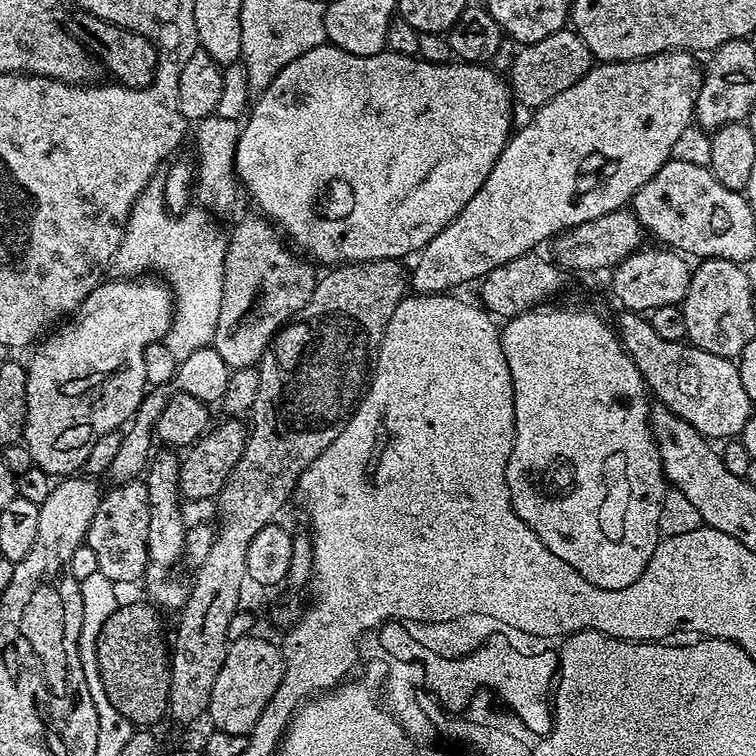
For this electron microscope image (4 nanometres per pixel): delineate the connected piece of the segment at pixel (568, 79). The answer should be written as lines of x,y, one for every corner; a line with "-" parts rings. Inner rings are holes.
561,30
542,38
533,44
525,44
519,49
510,69
510,87
515,103
525,104
528,110
535,110
550,102
562,90
570,90
594,67
592,52
582,42
575,30

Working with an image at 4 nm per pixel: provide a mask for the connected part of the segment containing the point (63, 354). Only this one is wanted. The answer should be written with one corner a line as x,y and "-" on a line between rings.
112,278
112,281
109,279
101,282
77,306
75,312
35,345
36,353
33,354
32,361
27,361
28,409
24,419
22,443
32,455
33,465
52,478
67,478
79,473
85,467
87,456
98,438
123,429
136,415
149,387
146,376
146,346
167,337
172,325
174,297
167,284
155,284
152,280
144,279

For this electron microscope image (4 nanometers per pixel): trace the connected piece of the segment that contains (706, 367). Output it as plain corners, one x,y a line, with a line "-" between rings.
624,310
619,314
620,341
634,366
638,366
651,395
671,412
690,422
694,430
713,441
724,442
739,437
748,419
754,415
754,402
742,387
737,361
727,356
710,354
684,340
666,342
666,338
660,337
654,330
651,319
639,312

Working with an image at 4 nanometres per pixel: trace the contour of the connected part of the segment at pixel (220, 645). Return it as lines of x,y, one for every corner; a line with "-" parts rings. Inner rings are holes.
362,260
359,262
353,262
351,264
342,264
336,267
333,267
331,270
325,271
328,272
319,277
316,281
316,289
314,290
314,294
310,298
310,302
306,302
306,306
302,311
298,313
298,315
294,318
295,322
289,322
284,325
283,328
280,329
279,332
276,333
275,336
272,337
272,343
268,345
268,349
264,352
264,356
260,360
258,365
260,370
260,381
258,382
258,392
256,401
253,402
252,407
250,409
250,417
252,416
253,424
250,424
250,431
248,433
248,441
246,442
246,446
242,450
242,458
238,458
238,466
234,466
234,470
230,474
230,478
225,482
222,486
222,490
220,491
220,495
218,497
218,503
220,503
220,520
218,519
218,527
216,529
216,537
214,538
214,546
210,546
210,554
206,557
206,562
202,562
202,566
200,568
195,569
194,575
196,576
193,580
190,580
190,587
188,590
188,597
186,598
186,602
184,603
184,607
179,609
178,616
180,616
180,621
176,624
176,641
173,639
170,644
170,667
172,669
172,673
170,674
170,690
168,691
168,710
167,715
169,717
173,716
174,719
177,720
180,724
192,724
195,722
199,716
203,717
208,710
208,703
210,702
210,690
214,690
214,678
218,678
218,670
222,670
222,662
226,662
226,654
228,653
228,646
229,646
229,638
228,638
228,627
230,626
230,618
238,611
241,607
240,604
240,583
245,583
246,577
248,575
248,571
246,570
246,550
250,542
254,540
254,534
258,534
258,530
262,530
267,526
267,524
273,523
277,519
276,515
279,514
280,511
284,508
284,503
287,502
288,499
293,499
294,493
296,491
296,484
302,478
302,474
306,470
306,466
310,466
310,462
314,462
314,458
318,458
318,454
322,454
322,450
326,450
326,446
330,446
330,442
334,442
334,438
338,438
338,434
342,434
342,430
346,426
346,422
350,417
352,417
353,412
356,410
356,406
358,401
361,399
362,393
365,391
366,388
366,381
369,379
370,376
370,365
373,363
374,357
376,352
380,349
380,343
382,342
382,338
384,337
384,331
386,330
386,326
390,322
390,318
394,314
394,310
398,306
398,302
403,300
406,293
409,291
410,288
410,280
409,277
406,275
406,268
404,272
403,263
400,260

